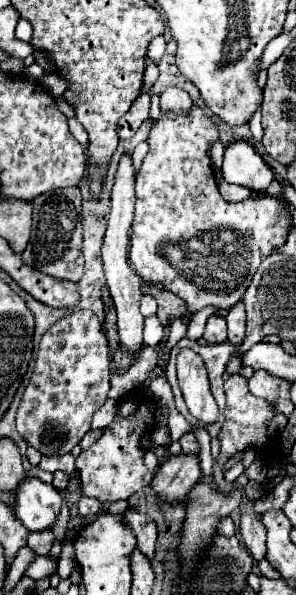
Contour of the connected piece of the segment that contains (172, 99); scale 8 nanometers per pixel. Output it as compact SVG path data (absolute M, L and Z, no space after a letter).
M169 86L161 94L161 110L173 110L173 112L183 112L183 108L191 108L191 98L185 90L177 86Z

